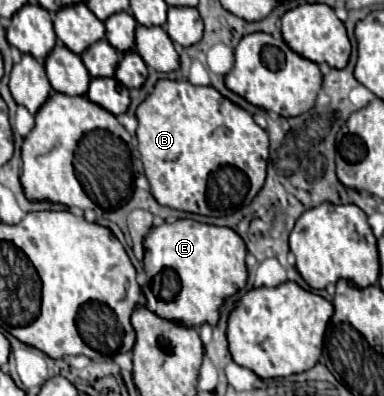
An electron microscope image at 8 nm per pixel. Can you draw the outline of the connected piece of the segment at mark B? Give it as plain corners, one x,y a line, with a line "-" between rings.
160,79
154,93
136,109
136,117
144,173
160,205
196,215
224,217
244,207
248,191
252,203
264,187
268,135
254,123
250,113
224,99
214,87

